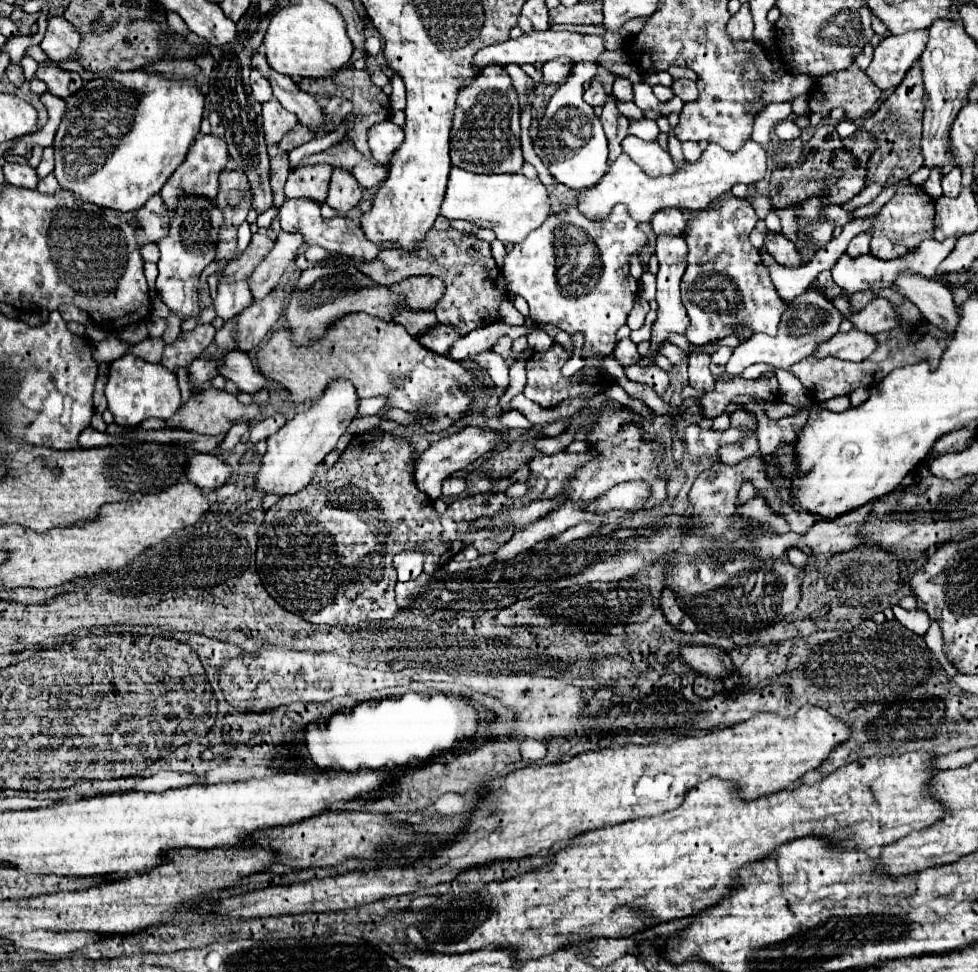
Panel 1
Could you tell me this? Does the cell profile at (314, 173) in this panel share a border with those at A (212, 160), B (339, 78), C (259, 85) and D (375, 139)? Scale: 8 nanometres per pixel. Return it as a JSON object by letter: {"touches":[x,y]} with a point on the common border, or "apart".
{"A":"apart","B":"apart","C":"apart","D":"apart"}

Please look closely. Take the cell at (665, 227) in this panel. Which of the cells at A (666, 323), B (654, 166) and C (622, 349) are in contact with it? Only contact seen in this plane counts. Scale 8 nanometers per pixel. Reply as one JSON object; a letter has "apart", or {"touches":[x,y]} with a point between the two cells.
{"A":{"touches":[669,235]},"B":"apart","C":"apart"}

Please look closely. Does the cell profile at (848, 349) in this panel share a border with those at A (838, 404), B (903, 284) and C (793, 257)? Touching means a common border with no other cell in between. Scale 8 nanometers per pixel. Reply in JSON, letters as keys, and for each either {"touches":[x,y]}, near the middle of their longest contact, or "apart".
{"A":"apart","B":"apart","C":"apart"}

